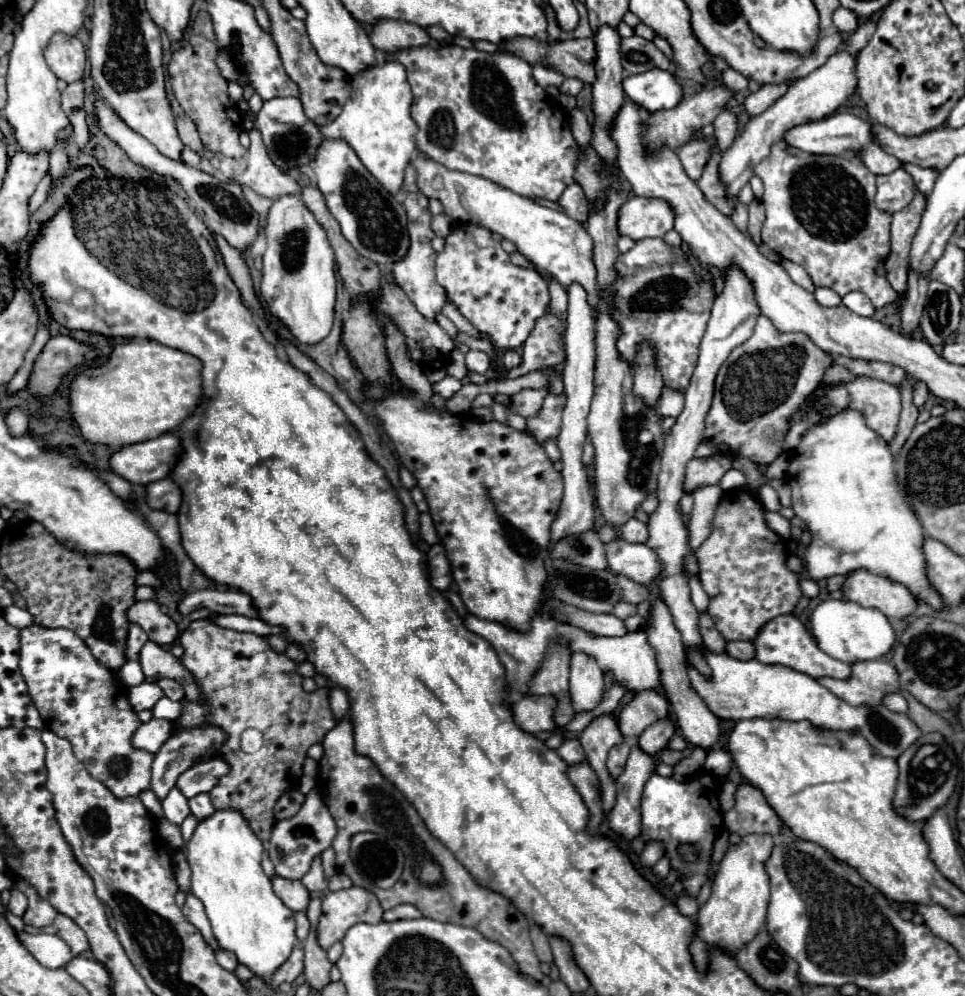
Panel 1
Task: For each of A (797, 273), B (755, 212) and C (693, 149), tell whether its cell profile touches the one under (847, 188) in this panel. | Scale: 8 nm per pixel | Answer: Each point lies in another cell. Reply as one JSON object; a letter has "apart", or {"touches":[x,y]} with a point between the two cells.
{"A":{"touches":[804,269]},"B":{"touches":[764,220]},"C":"apart"}

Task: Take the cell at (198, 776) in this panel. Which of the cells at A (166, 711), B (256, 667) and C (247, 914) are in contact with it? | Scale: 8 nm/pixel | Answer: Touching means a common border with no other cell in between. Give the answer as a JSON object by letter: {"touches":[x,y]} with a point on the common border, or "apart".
{"A":"apart","B":{"touches":[223,775]},"C":"apart"}

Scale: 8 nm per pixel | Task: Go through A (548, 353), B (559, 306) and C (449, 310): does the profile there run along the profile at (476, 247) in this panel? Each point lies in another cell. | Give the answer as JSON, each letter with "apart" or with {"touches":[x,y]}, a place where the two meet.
{"A":{"touches":[533,327]},"B":{"touches":[549,293]},"C":{"touches":[465,317]}}

